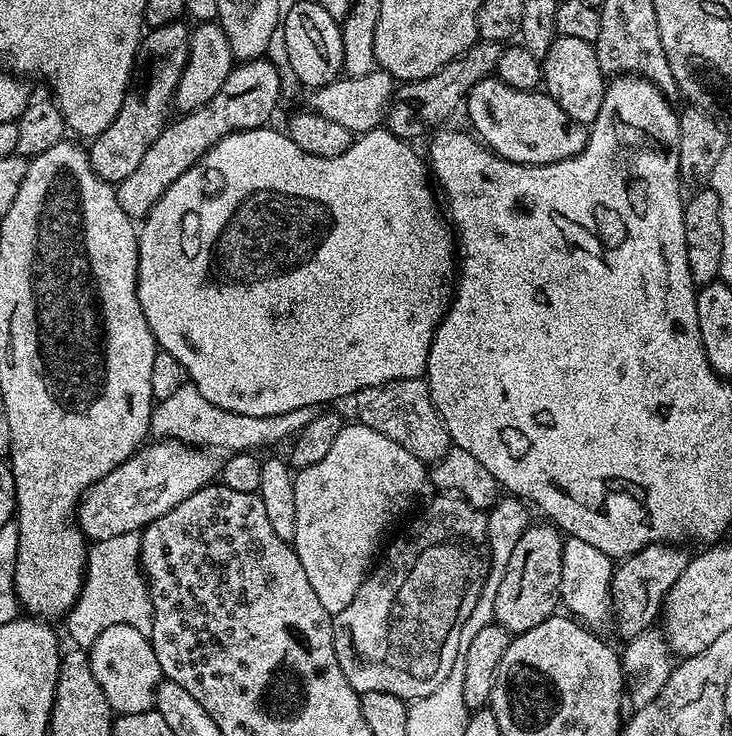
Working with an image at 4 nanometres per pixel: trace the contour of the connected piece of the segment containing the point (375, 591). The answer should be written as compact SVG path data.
M436 494L427 501L424 513L409 526L401 540L396 540L388 548L384 561L377 563L368 573L367 580L362 582L358 594L354 594L354 602L346 606L346 610L335 613L332 621L332 649L338 658L338 666L342 666L342 674L346 674L346 682L355 692L381 692L382 694L394 694L406 702L426 698L426 694L434 694L438 685L450 674L450 670L458 655L458 634L462 634L462 622L466 622L470 610L474 610L474 602L478 600L478 594L482 590L484 580L488 576L488 518L481 509L470 506L460 496L455 494Z

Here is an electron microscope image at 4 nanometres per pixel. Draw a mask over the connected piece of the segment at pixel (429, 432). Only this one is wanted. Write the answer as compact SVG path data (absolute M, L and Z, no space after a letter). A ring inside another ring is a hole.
M423 379L395 380L363 388L361 392L356 393L354 403L356 403L355 419L359 423L370 426L370 430L386 434L390 442L398 442L402 450L410 450L414 458L435 462L448 453L450 441L444 419L438 414L430 398L428 385Z

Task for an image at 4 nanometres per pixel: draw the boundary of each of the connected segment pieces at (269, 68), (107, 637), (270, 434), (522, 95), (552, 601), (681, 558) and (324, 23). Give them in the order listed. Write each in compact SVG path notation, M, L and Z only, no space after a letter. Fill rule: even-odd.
M268 58L237 63L226 78L222 90L218 90L218 94L214 94L206 106L183 113L176 118L180 120L173 119L162 130L154 146L146 150L138 170L134 170L130 178L115 185L117 204L124 213L133 218L147 216L158 198L166 194L168 187L182 178L182 174L186 174L186 170L197 164L224 136L229 136L231 132L265 127L271 121L268 119L280 100L280 72L275 66Z
M119 624L118 626L106 626L106 630L102 630L102 634L98 634L98 638L94 638L94 642L87 649L88 661L90 662L90 670L94 670L94 679L98 681L98 686L102 686L102 694L106 694L106 702L110 702L113 713L125 716L126 714L142 714L143 712L153 711L156 703L156 686L161 683L160 667L158 666L158 658L154 658L154 650L152 649L152 641L145 633L134 630L134 626L126 626Z
M185 382L181 388L174 390L170 398L159 401L152 409L151 435L156 438L180 440L184 444L207 446L213 450L225 448L225 453L260 450L266 444L276 444L279 440L287 441L295 437L301 428L309 424L318 415L316 408L290 410L286 414L273 416L247 416L234 414L206 402L202 394L191 382ZM288 436L288 437L287 437Z
M487 76L470 90L466 101L471 131L496 155L515 164L549 164L574 158L586 146L588 128L570 118L543 90L523 92Z
M529 523L522 538L518 538L494 598L495 623L501 624L509 634L534 630L534 626L549 620L560 604L564 536L555 524L543 523Z
M675 543L666 544L647 544L641 552L635 552L633 556L623 557L615 565L612 573L612 606L611 615L616 615L616 628L624 635L624 638L631 638L649 631L653 627L652 619L661 615L664 607L664 599L670 590L670 586L674 586L674 582L678 582L678 578L682 575L682 570L686 570L690 556L684 553L683 547L677 546Z
M299 2L283 13L282 41L286 63L288 62L293 74L308 87L308 90L326 86L341 75L344 67L341 25L317 2Z

